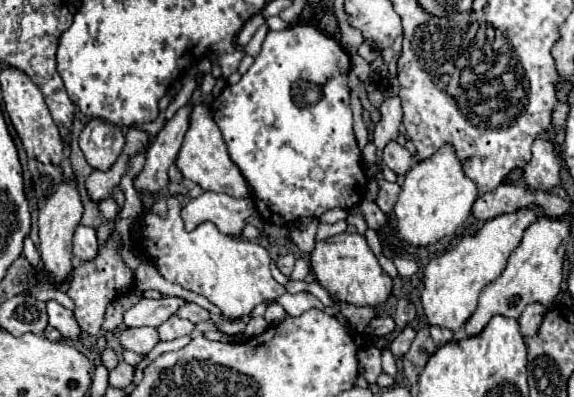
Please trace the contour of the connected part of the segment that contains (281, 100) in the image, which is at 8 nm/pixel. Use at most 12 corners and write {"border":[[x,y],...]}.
{"border":[[269,31],[213,109],[265,223],[361,201],[349,55]]}

